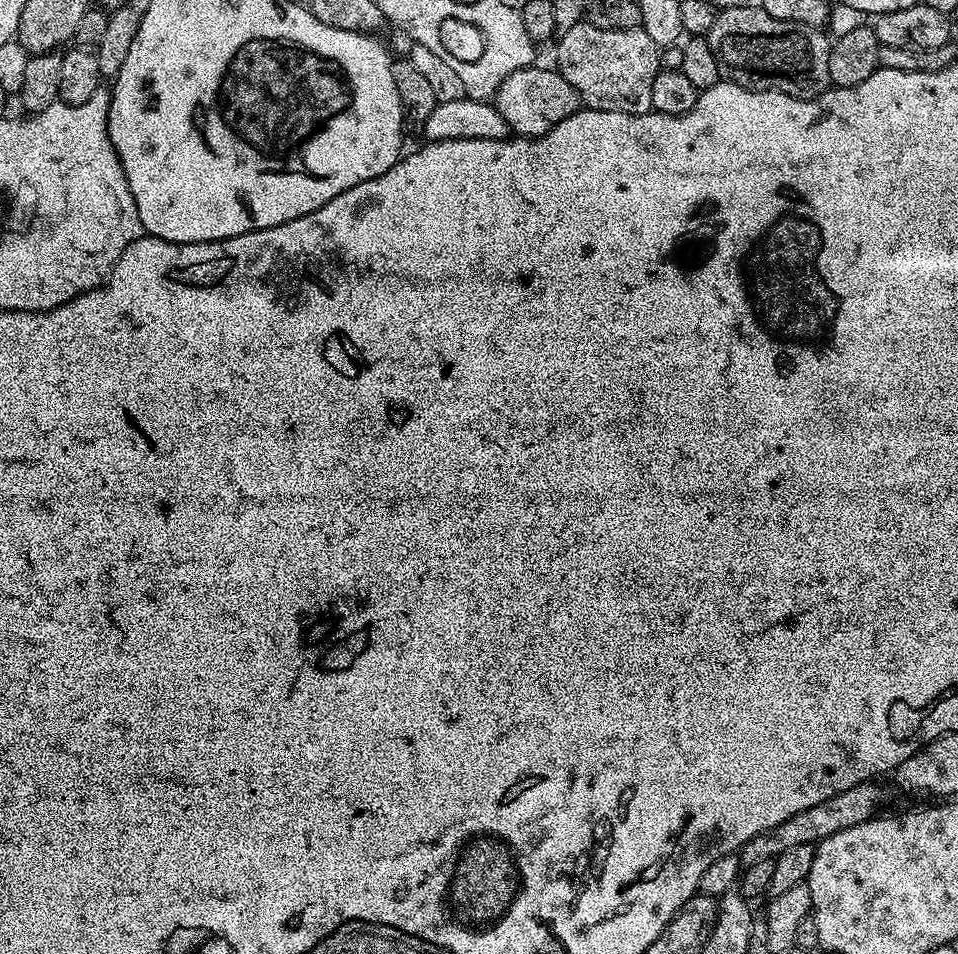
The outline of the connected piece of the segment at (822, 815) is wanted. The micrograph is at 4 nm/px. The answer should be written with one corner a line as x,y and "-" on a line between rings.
869,782
850,786
850,790
842,790
842,794
834,794
834,798
826,798
826,802
818,802
818,806
810,806
810,810
802,810
802,814
794,814
794,818
786,818
777,828
758,834
750,842
746,842
738,855
741,865
747,866
763,860
775,860
786,850
794,846
817,845
830,834
838,834
838,830
846,830
850,826
858,826
862,822
873,819
877,813
876,803
883,798
884,792
879,783

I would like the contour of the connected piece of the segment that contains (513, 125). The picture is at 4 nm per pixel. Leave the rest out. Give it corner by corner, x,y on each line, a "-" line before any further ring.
552,66
514,70
514,74
507,76
502,86
498,86
494,97
494,106
498,114
506,118
509,129
520,138
539,138
554,126
558,126
562,118
577,112
581,104
582,101
574,86
570,86
570,82
566,82
560,71

